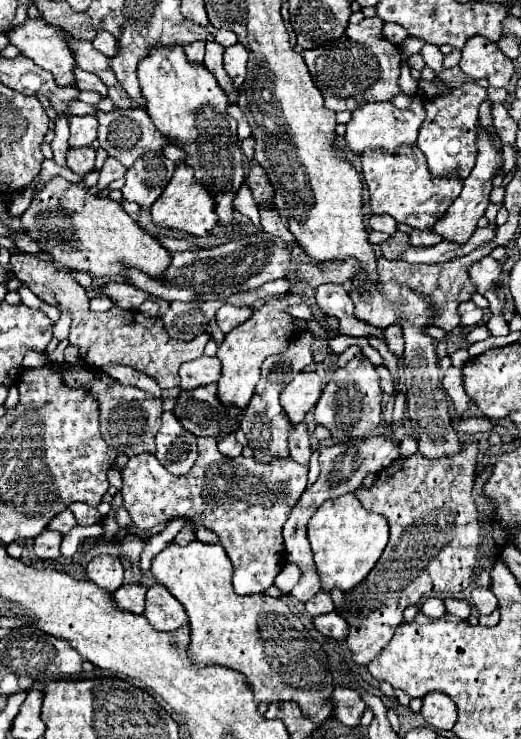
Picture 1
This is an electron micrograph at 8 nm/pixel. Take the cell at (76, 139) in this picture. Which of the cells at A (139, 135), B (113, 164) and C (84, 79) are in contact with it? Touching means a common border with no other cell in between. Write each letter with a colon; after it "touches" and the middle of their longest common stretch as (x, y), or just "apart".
A: touches (88, 114)
B: apart
C: apart

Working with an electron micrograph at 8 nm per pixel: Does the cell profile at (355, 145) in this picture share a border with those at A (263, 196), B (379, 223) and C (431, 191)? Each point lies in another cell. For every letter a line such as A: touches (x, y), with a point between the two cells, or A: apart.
A: apart
B: apart
C: touches (387, 150)

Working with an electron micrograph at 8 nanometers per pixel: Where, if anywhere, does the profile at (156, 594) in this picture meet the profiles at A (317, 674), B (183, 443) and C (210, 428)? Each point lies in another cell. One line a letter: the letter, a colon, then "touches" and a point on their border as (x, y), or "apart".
A: touches (177, 600)
B: apart
C: apart

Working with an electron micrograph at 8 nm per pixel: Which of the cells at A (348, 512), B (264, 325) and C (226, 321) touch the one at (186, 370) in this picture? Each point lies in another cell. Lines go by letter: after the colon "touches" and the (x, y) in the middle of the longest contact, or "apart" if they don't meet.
A: apart
B: touches (220, 367)
C: apart

